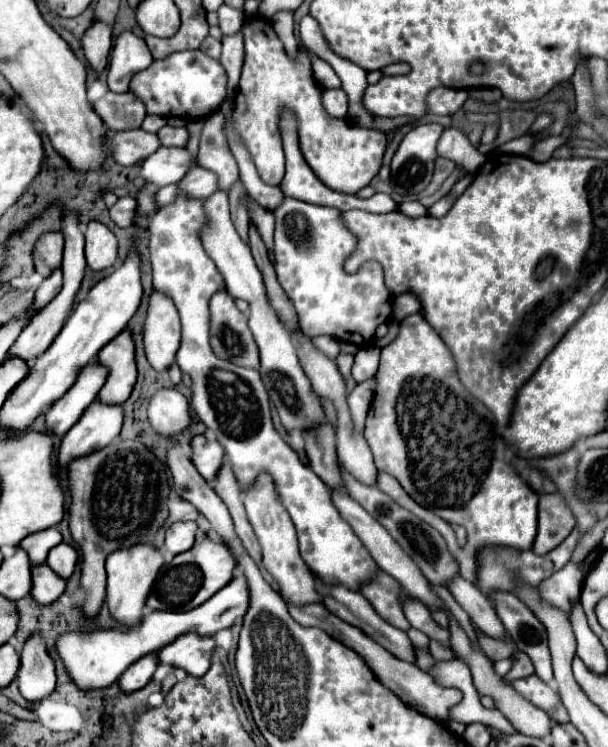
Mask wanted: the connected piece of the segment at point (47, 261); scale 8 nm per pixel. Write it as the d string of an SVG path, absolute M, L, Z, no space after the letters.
M46 233L38 239L34 249L34 265L42 277L50 277L50 271L60 269L64 251L64 237L60 233Z

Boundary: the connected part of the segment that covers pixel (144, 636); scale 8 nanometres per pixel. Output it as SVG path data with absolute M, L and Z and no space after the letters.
M236 575L224 589L212 595L200 607L186 611L186 613L168 613L168 611L154 611L142 619L140 625L130 629L102 629L92 633L64 633L58 639L58 653L80 689L100 689L108 687L120 679L120 675L140 657L160 651L164 645L172 643L176 637L184 633L200 633L200 635L214 635L220 629L232 627L238 619L246 615L250 605L250 591L246 589L246 577Z

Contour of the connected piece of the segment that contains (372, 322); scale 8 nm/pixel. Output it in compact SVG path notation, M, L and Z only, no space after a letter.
M286 197L284 203L274 211L276 215L276 231L274 231L274 269L278 275L278 283L294 303L298 313L298 325L308 337L330 335L344 343L354 343L358 347L368 345L374 339L376 327L386 323L392 317L394 299L384 285L382 267L376 261L369 261L360 267L356 275L348 275L344 271L344 259L350 257L358 245L358 239L350 233L346 223L342 221L340 209L310 205L292 197Z

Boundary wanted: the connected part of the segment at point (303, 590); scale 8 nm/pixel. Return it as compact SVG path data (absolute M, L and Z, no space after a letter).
M262 473L262 477L258 477L258 485L254 485L254 489L246 491L244 505L246 505L248 519L250 519L250 523L252 523L254 531L256 531L256 537L258 537L258 541L262 545L264 567L278 581L282 597L286 601L294 603L294 605L322 603L320 595L316 593L314 575L310 573L308 565L300 557L296 529L294 529L294 525L292 525L290 515L286 513L286 509L282 509L282 503L278 501L278 493L274 493L274 483L270 481L268 473Z

